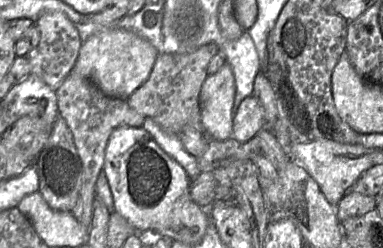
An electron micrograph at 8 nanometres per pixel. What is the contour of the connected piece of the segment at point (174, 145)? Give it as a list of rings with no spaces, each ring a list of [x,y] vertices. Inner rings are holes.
[[[149,117],[144,118],[142,127],[153,136],[167,154],[173,157],[185,169],[191,181],[199,176],[201,171],[197,158],[185,150],[177,134],[165,131]]]

